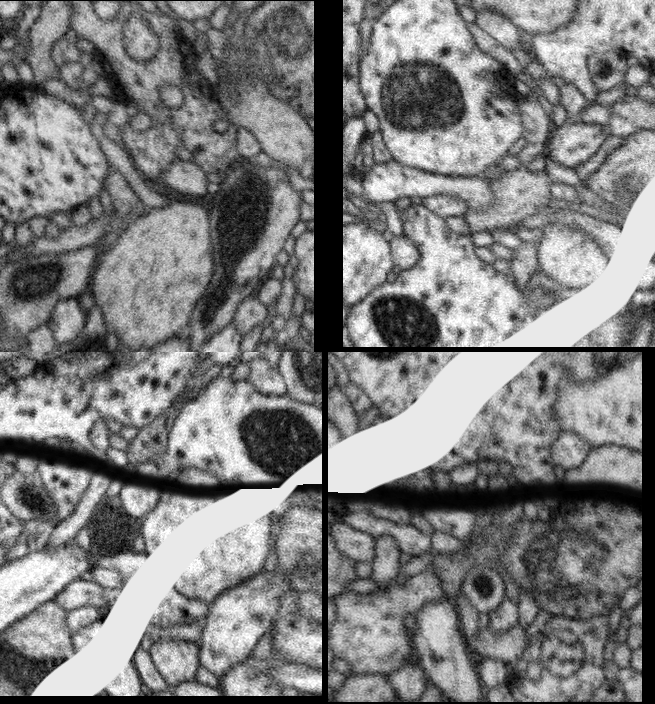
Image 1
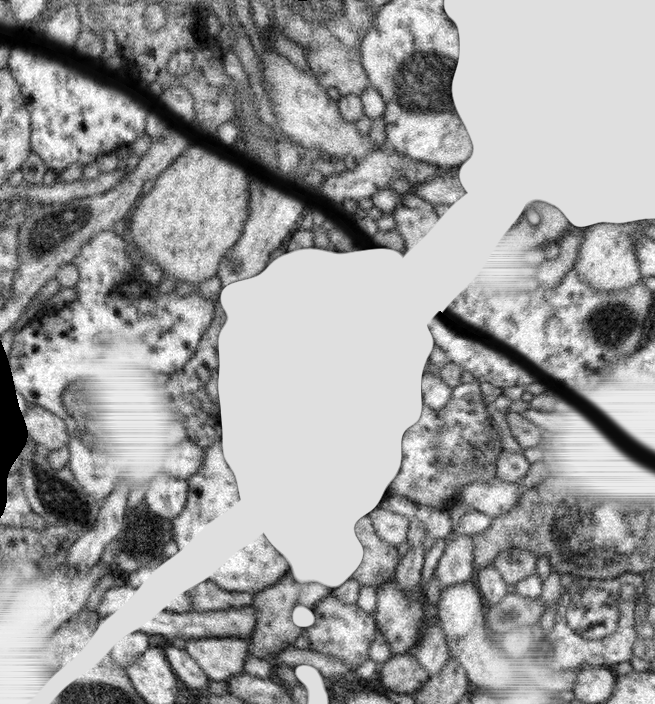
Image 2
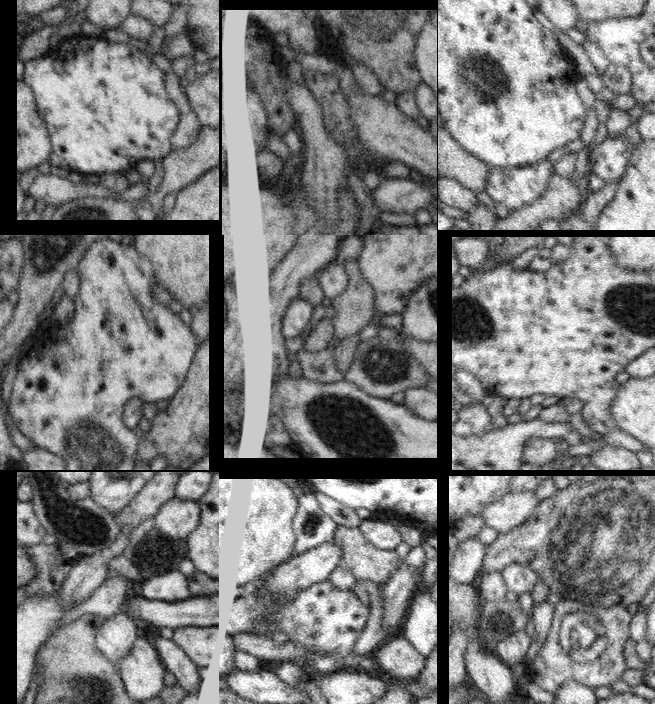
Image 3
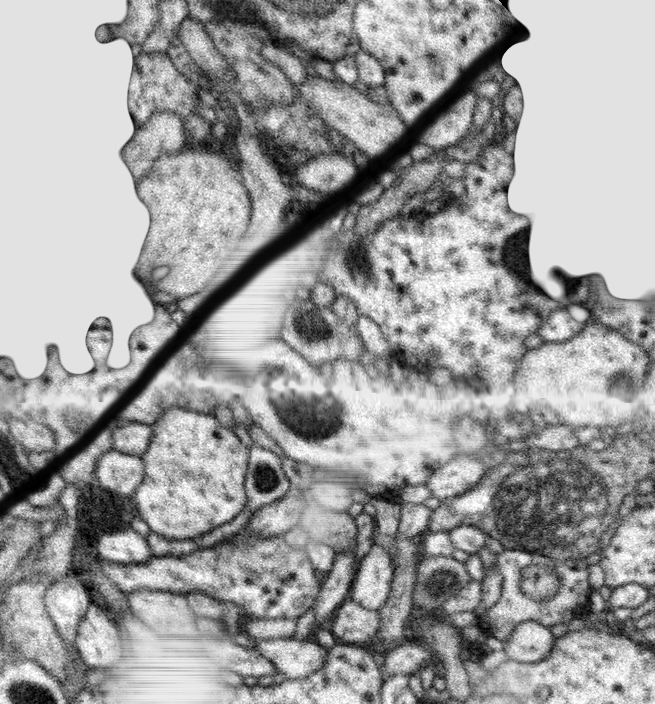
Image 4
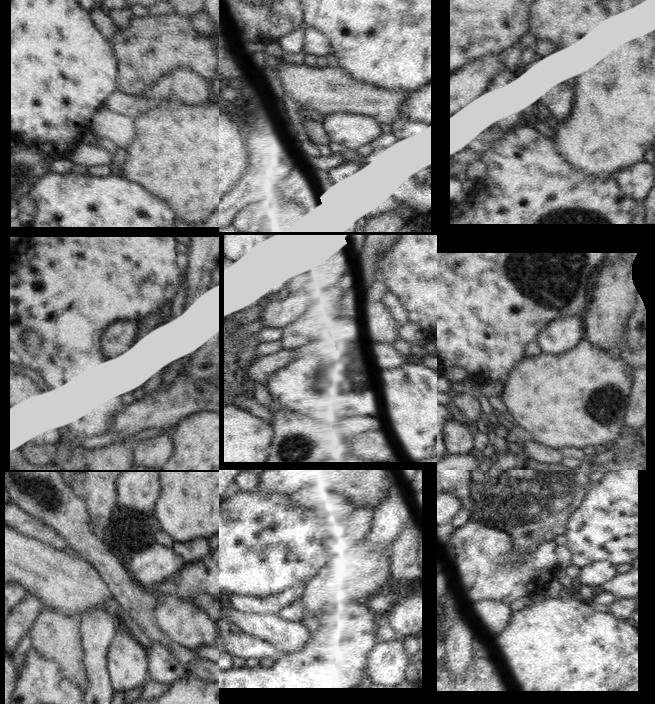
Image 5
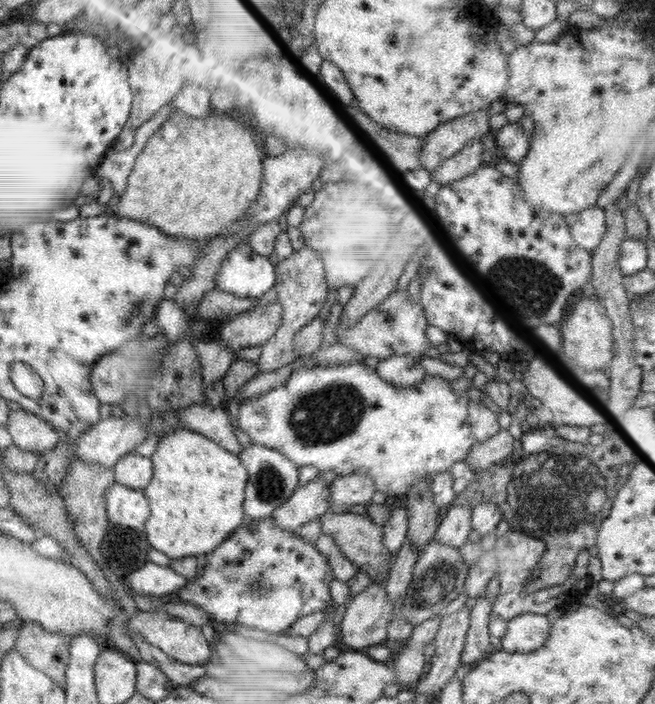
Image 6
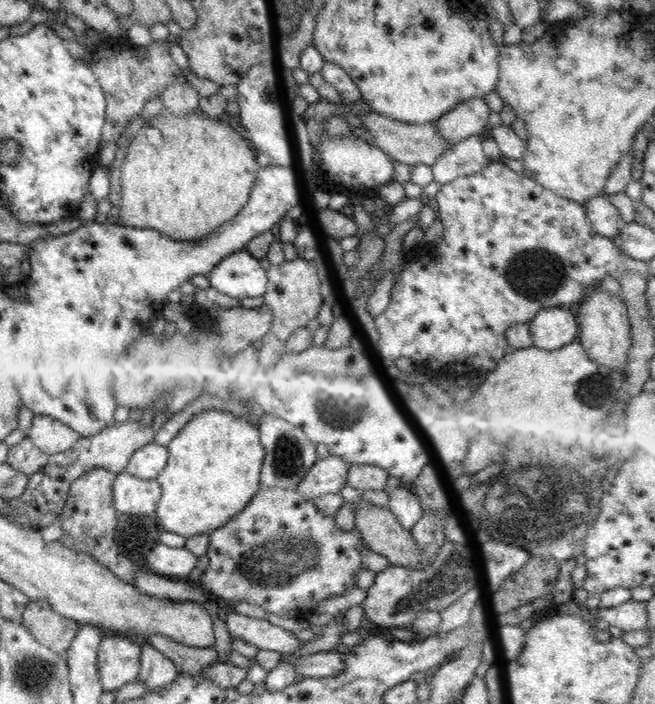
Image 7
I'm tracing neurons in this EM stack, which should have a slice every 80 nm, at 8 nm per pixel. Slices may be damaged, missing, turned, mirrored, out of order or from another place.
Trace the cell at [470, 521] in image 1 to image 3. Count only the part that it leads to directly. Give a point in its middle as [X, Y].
[512, 511]

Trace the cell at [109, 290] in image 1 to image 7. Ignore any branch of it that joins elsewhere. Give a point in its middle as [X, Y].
[186, 175]

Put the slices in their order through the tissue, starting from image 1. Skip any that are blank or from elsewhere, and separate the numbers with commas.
1, 2, 3, 4, 5, 6, 7

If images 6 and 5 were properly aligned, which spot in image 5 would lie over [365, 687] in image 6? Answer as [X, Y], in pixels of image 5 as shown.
[361, 635]

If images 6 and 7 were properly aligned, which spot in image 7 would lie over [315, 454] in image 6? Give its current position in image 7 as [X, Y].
[329, 439]

